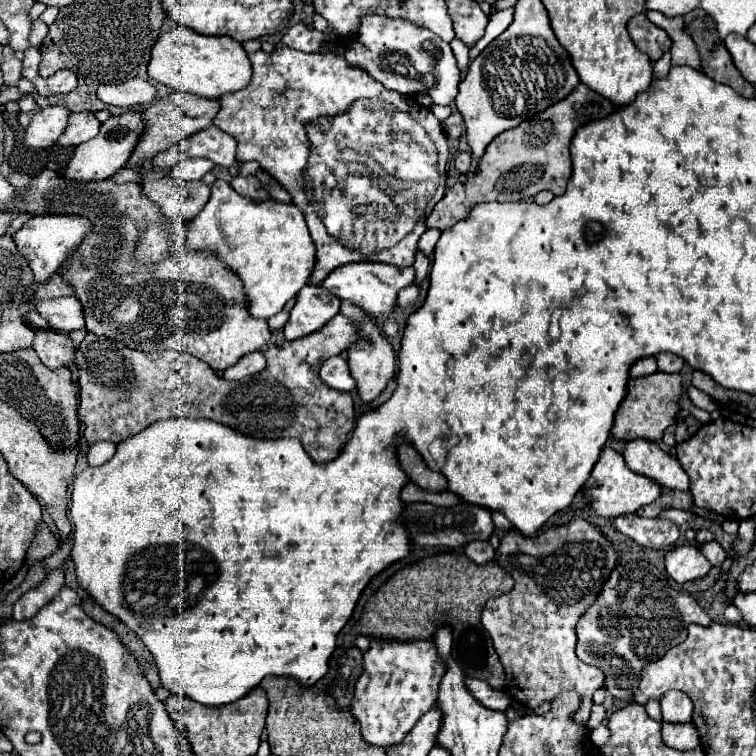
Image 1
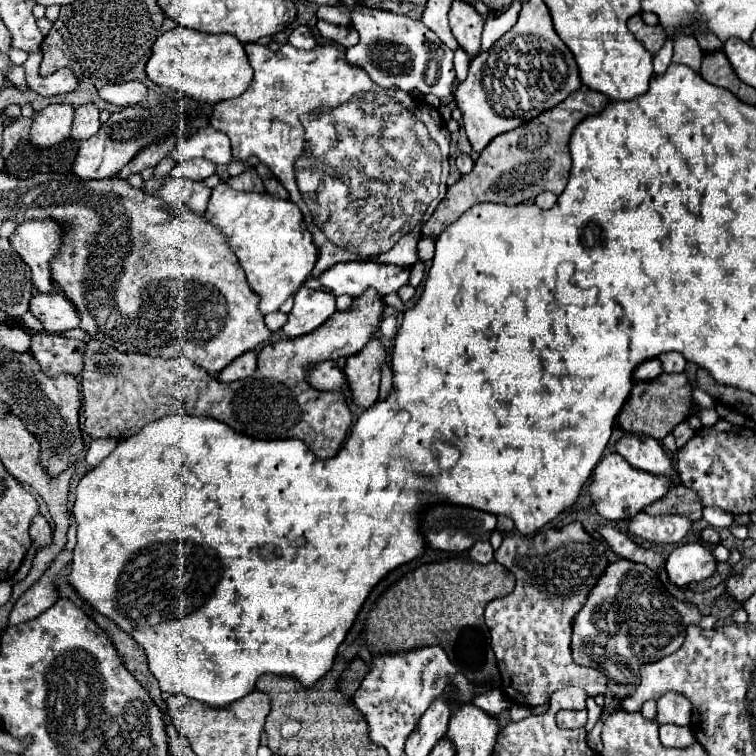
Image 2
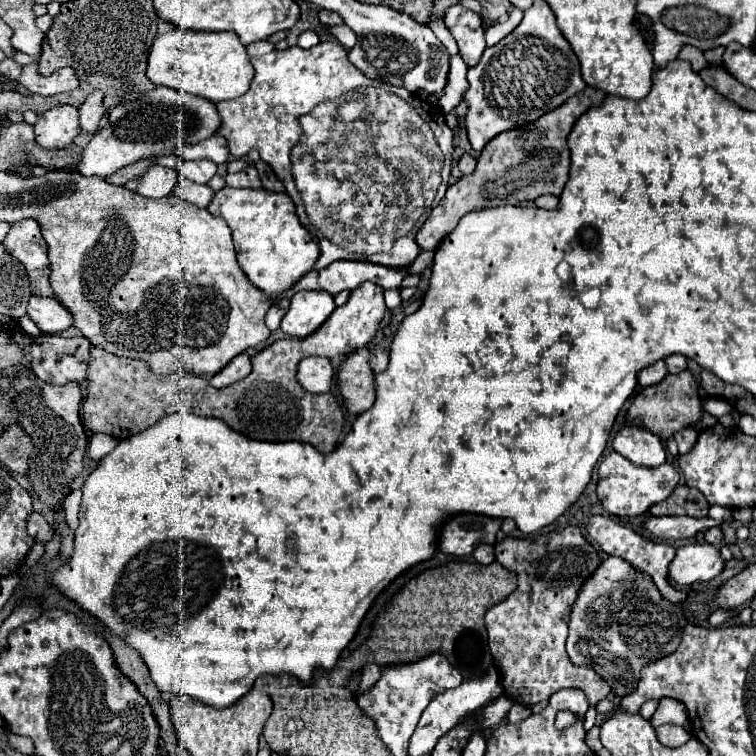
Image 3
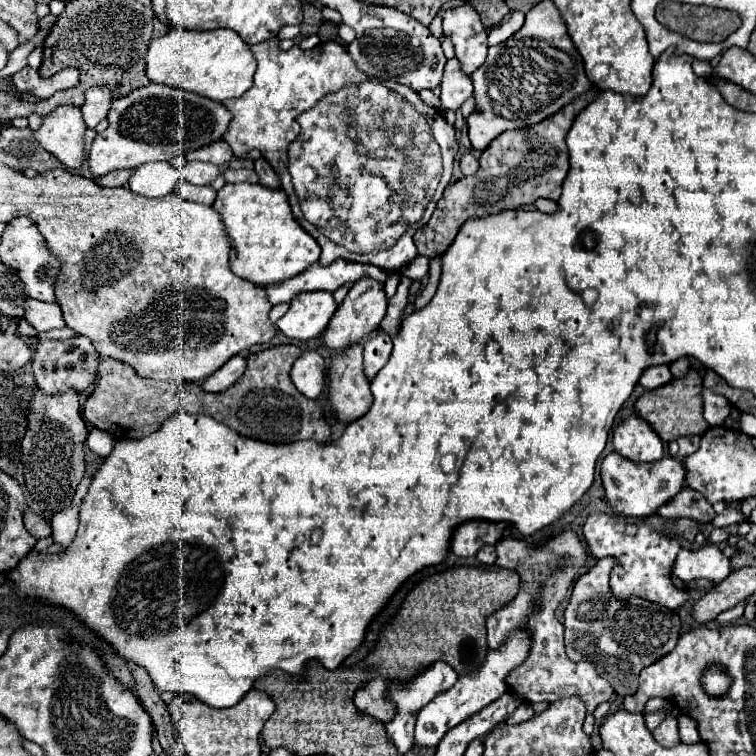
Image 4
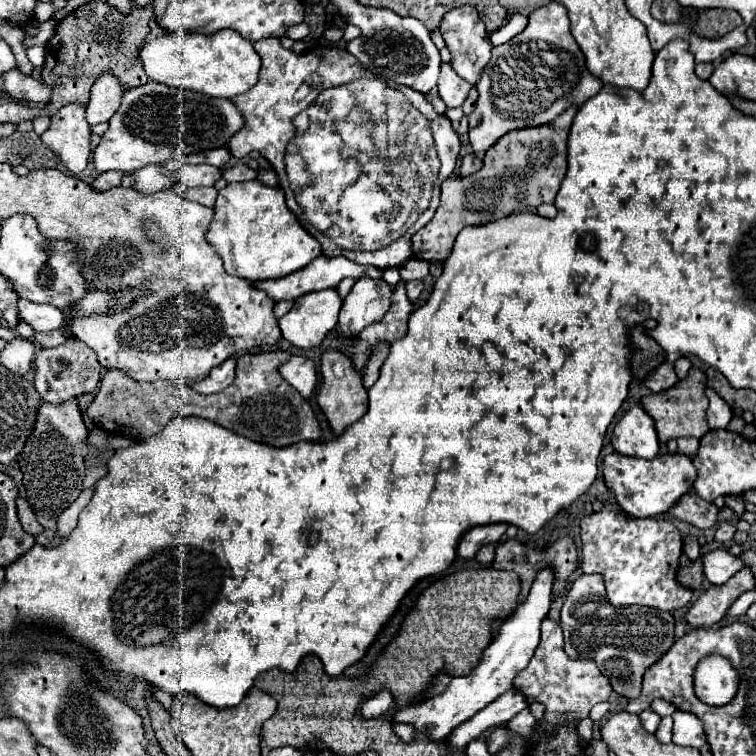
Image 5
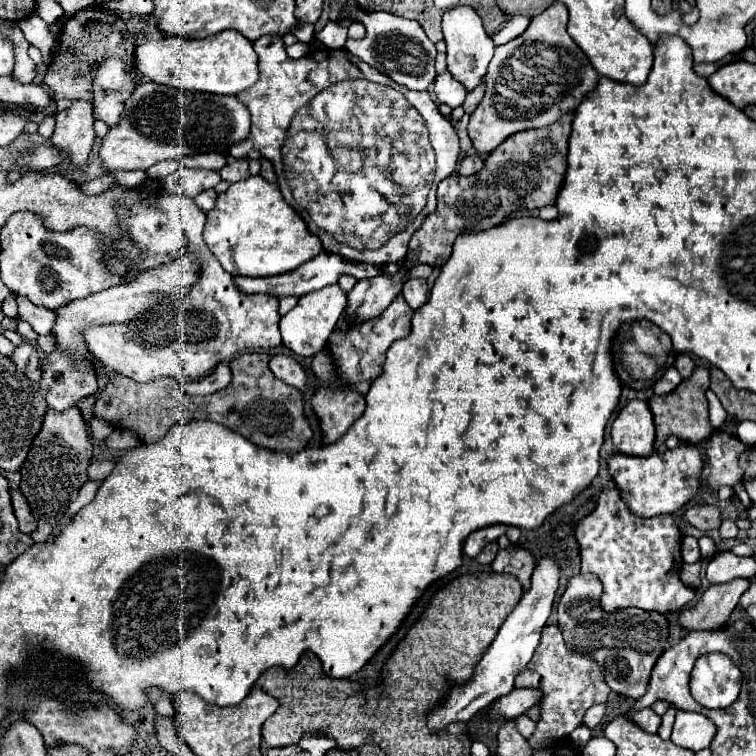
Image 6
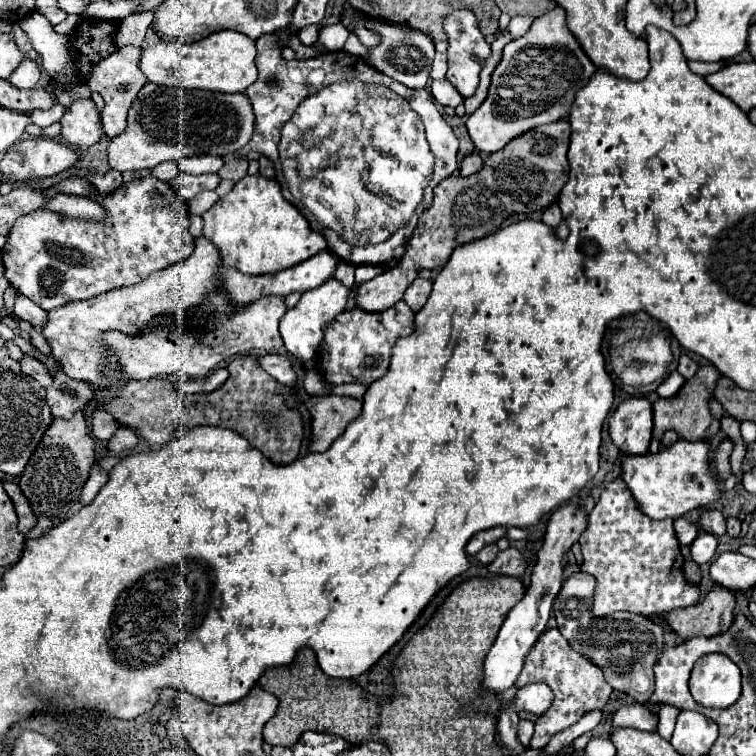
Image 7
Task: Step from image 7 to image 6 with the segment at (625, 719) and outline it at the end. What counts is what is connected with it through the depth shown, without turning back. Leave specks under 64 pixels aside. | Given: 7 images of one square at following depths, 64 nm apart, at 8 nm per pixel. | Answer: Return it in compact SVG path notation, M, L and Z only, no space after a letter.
M644 708L644 710L636 710L636 712L626 712L624 716L626 716L630 722L638 724L642 730L652 730L652 734L658 732L660 716L658 716L652 708Z

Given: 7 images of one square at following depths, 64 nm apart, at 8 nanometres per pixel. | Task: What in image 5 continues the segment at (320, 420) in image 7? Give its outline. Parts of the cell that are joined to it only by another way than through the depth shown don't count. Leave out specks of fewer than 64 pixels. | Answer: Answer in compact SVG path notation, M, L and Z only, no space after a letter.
M326 350L320 358L320 386L316 392L316 402L336 436L360 420L368 410L368 392L362 386L362 376L352 368L350 358L338 350Z

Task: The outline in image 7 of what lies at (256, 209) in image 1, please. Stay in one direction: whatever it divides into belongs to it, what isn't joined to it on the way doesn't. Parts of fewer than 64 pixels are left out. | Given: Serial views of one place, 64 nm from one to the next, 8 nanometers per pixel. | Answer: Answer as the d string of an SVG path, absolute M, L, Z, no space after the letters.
M260 174L242 178L202 220L202 232L220 250L224 264L246 274L280 272L326 248L326 238L314 232L298 208L282 196L278 182Z

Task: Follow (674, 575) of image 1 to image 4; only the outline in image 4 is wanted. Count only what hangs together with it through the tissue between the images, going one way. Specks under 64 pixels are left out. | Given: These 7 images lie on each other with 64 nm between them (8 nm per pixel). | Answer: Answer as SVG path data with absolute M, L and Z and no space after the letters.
M704 546L700 550L682 548L674 564L674 574L682 582L690 582L696 578L722 582L730 576L730 572L732 572L730 558L726 558L722 550L716 546Z

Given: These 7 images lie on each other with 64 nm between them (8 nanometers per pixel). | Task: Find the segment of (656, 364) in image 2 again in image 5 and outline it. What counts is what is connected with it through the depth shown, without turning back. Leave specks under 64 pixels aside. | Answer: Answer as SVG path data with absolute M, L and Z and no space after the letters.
M664 362L660 368L656 368L656 372L652 372L646 378L646 386L652 392L664 392L668 388L672 388L678 382L678 376L674 372L674 366L670 362Z

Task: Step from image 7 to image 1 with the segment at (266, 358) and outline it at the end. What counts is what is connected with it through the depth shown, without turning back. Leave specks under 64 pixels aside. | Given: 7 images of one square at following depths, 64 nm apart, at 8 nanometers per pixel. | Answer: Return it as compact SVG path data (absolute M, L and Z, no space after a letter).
M342 356L328 358L320 368L320 378L326 386L340 390L340 392L352 392L354 390L354 378L350 376L348 362Z

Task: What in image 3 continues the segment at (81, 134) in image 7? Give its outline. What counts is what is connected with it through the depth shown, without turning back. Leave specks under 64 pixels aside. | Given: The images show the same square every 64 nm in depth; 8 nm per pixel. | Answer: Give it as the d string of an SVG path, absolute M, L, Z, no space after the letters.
M54 106L38 116L34 126L36 142L46 150L62 150L74 142L80 134L78 108L74 106Z

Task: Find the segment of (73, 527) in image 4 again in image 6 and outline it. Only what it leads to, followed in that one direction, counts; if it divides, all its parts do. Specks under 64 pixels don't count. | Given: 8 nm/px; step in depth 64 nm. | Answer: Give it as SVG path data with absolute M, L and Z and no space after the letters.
M88 480L88 482L82 486L78 498L72 502L72 508L68 508L66 516L68 516L68 518L74 518L74 514L76 514L80 508L84 508L86 504L90 504L90 502L94 500L96 490L100 488L100 484L102 484L102 480L96 480L96 482L94 482L94 480Z

